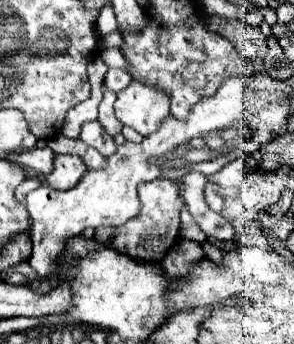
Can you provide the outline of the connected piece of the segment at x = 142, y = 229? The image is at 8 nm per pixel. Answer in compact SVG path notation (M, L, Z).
M166 179L148 181L138 187L138 197L140 197L140 213L136 217L126 221L122 227L98 227L94 239L98 243L110 243L118 251L128 253L134 259L160 263L162 257L168 253L168 249L174 247L180 233L180 209L184 207L184 203L180 201L178 195L178 183Z

